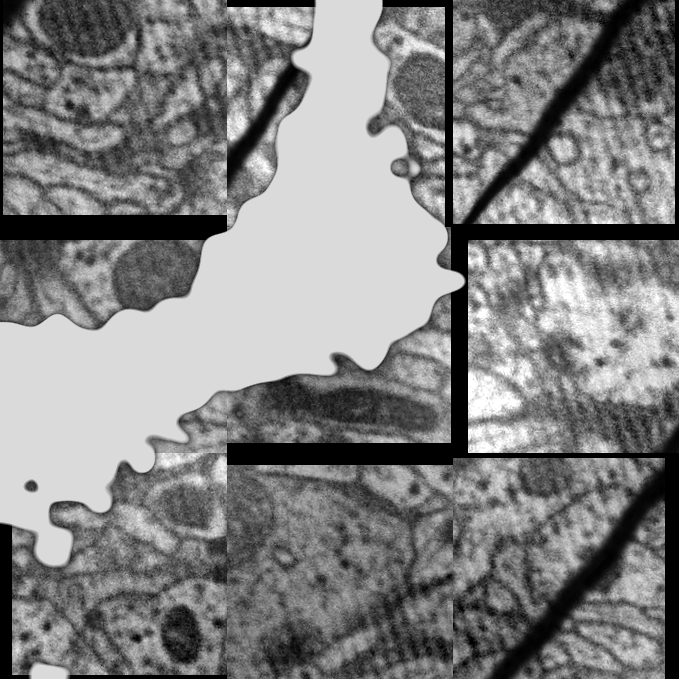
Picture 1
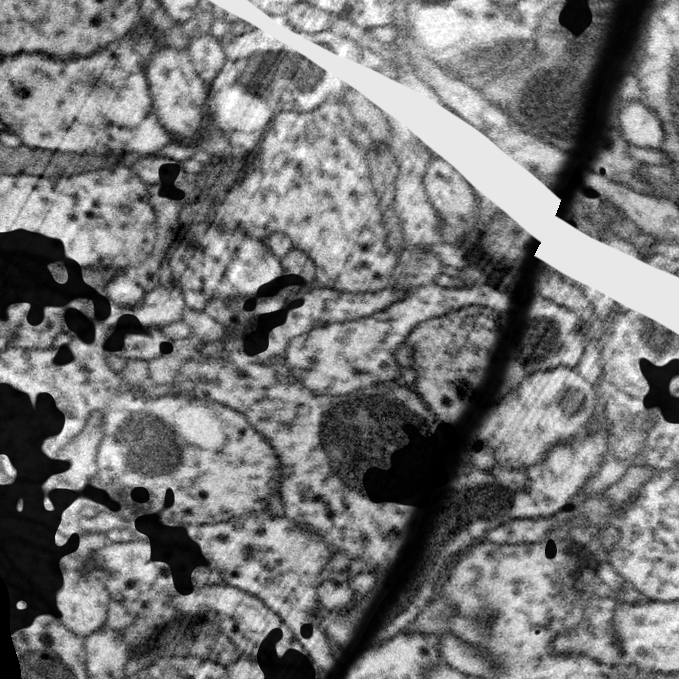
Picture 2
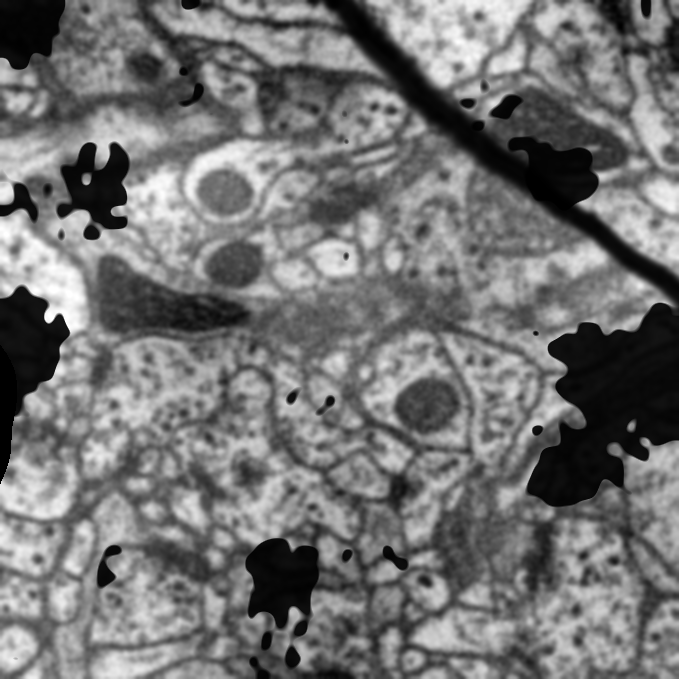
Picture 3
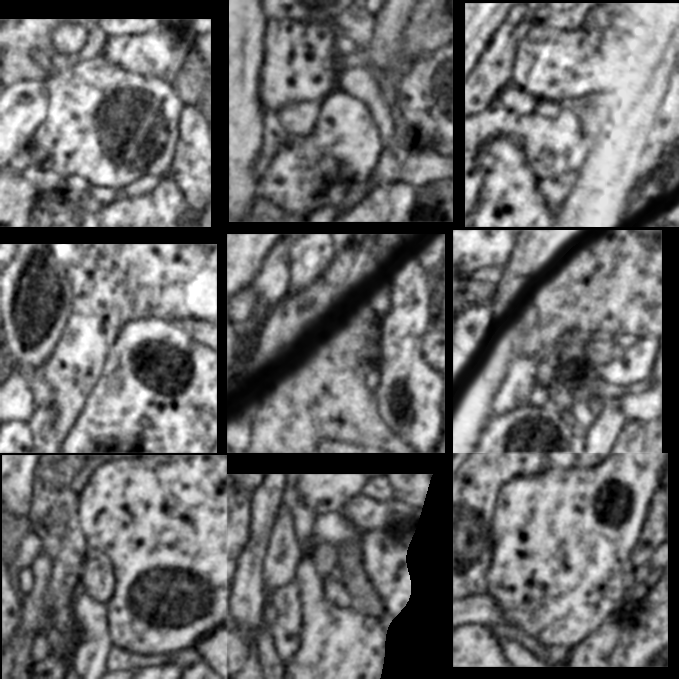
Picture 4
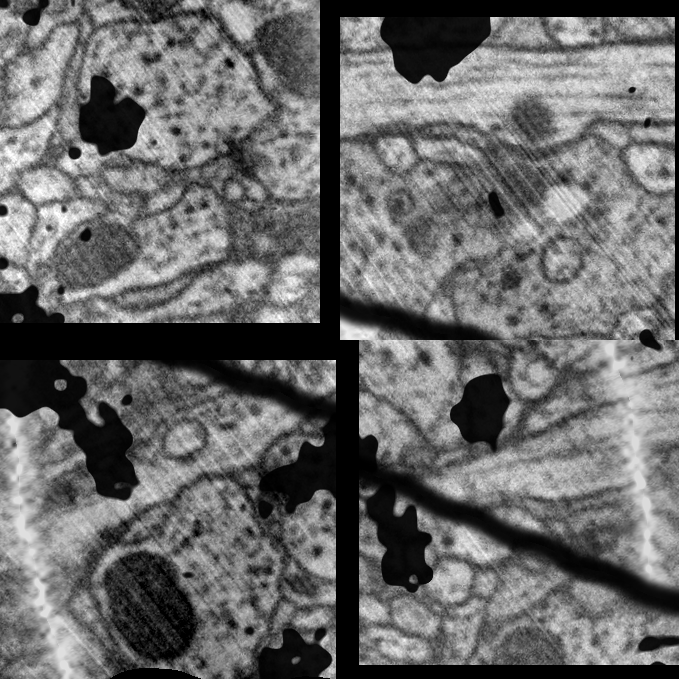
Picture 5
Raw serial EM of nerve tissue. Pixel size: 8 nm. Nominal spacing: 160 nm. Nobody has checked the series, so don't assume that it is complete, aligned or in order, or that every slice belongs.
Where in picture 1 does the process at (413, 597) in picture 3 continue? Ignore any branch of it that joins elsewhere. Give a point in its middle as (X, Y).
(78, 205)

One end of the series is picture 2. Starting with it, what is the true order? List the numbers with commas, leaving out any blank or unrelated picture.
2, 5, 4, 1, 3

